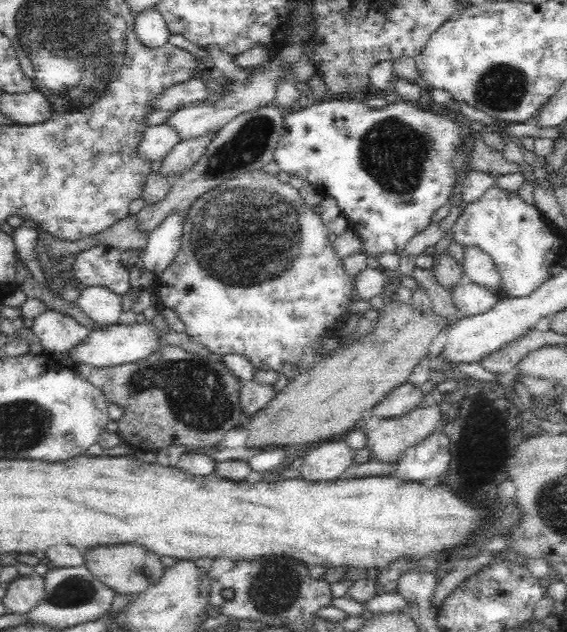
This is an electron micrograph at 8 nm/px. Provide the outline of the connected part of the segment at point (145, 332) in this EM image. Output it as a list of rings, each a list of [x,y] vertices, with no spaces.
[[[149,322],[133,325],[118,323],[105,328],[96,328],[88,334],[88,337],[84,338],[84,341],[74,345],[74,347],[70,347],[65,353],[73,360],[74,366],[90,365],[102,369],[144,360],[160,344],[162,344],[162,338],[160,337],[159,330]]]

